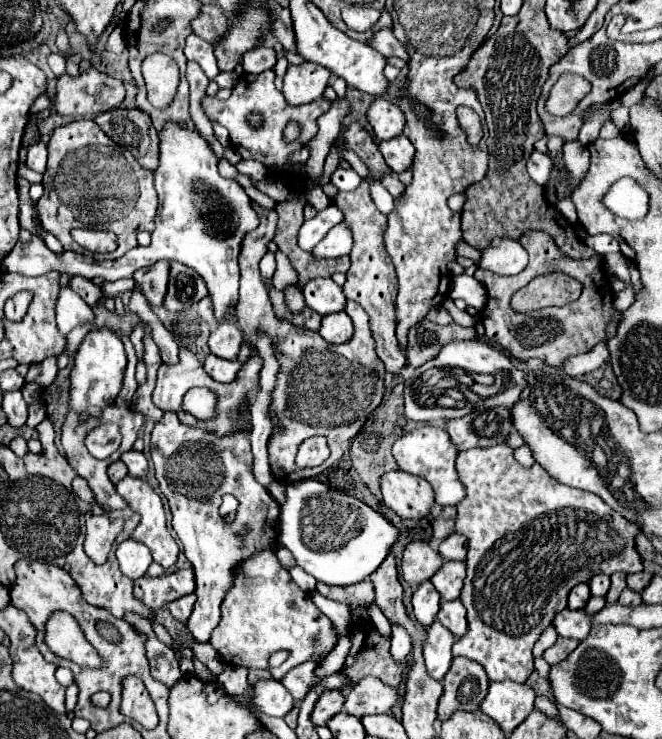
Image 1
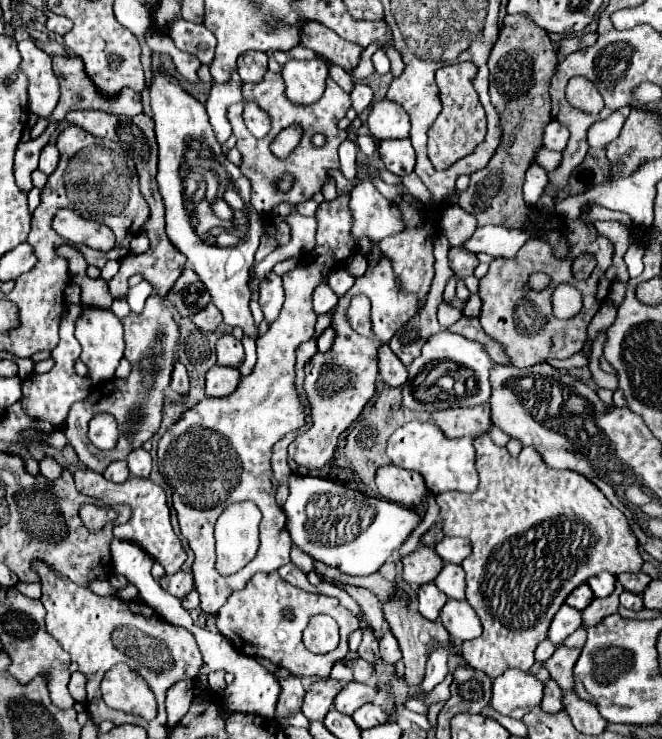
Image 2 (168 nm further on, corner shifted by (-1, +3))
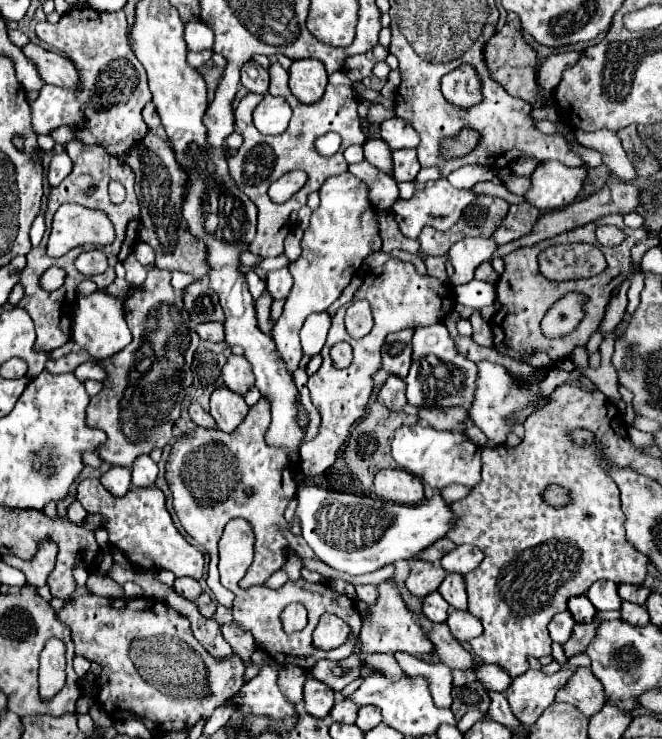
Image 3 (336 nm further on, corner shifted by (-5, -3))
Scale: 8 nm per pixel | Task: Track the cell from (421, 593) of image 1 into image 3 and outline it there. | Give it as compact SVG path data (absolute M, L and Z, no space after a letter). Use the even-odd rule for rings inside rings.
M434 591L424 597L422 613L434 623L444 623L448 619L448 603L444 601L444 597L438 591Z

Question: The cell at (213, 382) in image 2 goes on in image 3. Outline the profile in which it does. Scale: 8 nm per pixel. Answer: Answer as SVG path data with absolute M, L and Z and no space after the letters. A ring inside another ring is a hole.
M226 385L216 387L216 391L210 397L210 415L222 431L234 431L234 427L238 427L246 413L248 405L240 393L230 391Z

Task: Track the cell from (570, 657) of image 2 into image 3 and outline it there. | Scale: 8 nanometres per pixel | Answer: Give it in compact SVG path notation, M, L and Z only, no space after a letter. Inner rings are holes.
M578 667L562 691L556 693L556 701L566 701L590 717L604 707L604 689L588 667Z

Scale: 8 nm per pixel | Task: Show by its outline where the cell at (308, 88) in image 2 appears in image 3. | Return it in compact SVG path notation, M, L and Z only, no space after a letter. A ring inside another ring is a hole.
M316 59L294 61L288 73L290 73L290 91L298 101L310 105L324 95L328 73Z

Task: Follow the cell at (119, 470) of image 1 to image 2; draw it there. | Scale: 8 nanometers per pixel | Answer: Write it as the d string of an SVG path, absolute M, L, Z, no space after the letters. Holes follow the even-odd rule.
M114 461L114 463L110 463L108 467L106 467L106 471L102 473L108 481L112 481L112 483L122 483L122 481L126 481L128 477L130 477L130 471L128 471L128 465L126 465L126 461Z

